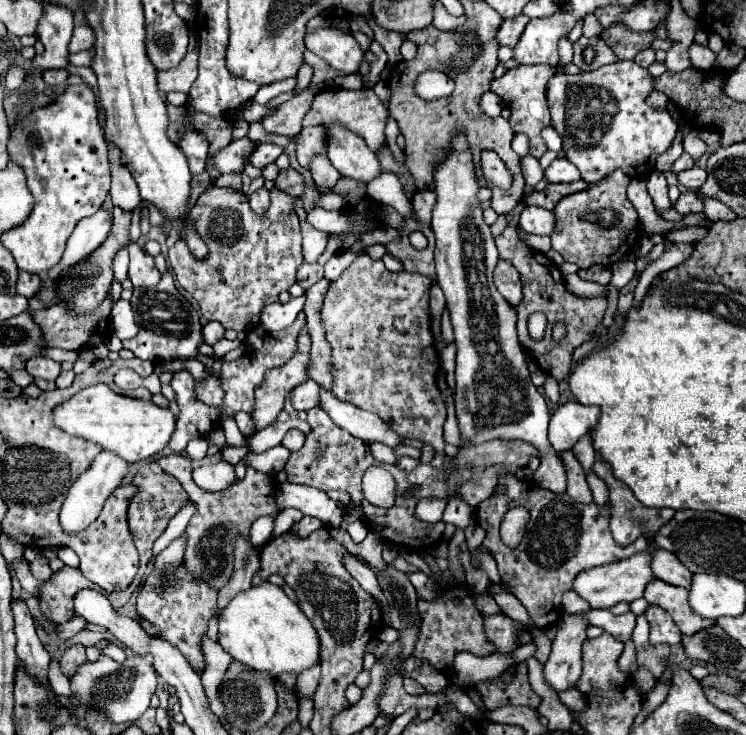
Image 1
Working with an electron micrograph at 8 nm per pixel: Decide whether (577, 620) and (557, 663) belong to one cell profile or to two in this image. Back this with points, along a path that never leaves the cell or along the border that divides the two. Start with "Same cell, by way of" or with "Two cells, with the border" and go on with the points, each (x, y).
Same cell, by way of (560, 642)

